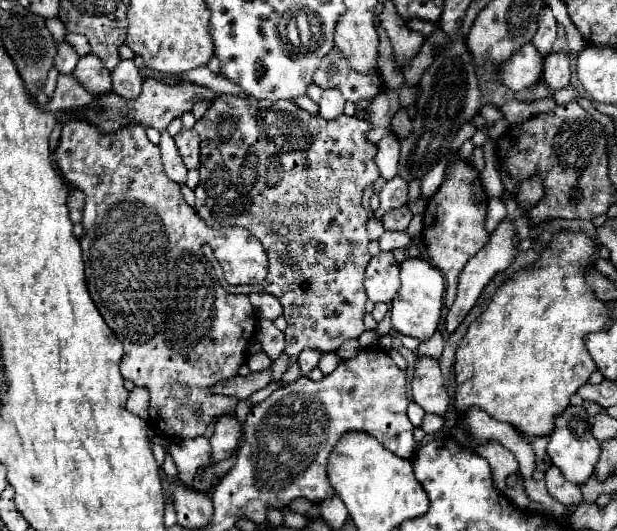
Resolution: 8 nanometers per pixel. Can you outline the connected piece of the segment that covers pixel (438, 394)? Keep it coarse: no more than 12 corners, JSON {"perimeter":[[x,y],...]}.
{"perimeter":[[417,360],[411,392],[427,414],[443,416],[449,394],[439,362]]}

